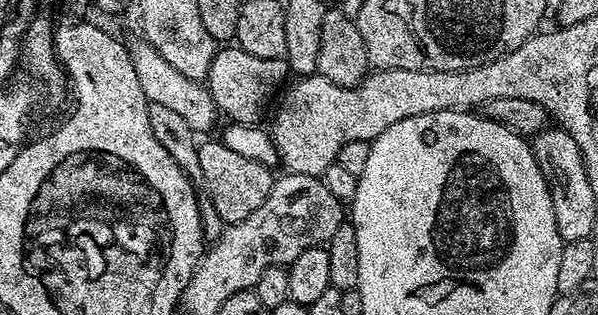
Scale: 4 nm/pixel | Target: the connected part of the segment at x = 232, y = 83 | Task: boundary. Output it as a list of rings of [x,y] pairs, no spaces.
[[[223,46],[215,53],[205,83],[213,102],[228,121],[236,124],[259,124],[271,95],[284,87],[283,79],[286,76],[289,76],[286,59],[266,60],[257,58],[257,54],[249,54],[238,46]]]

